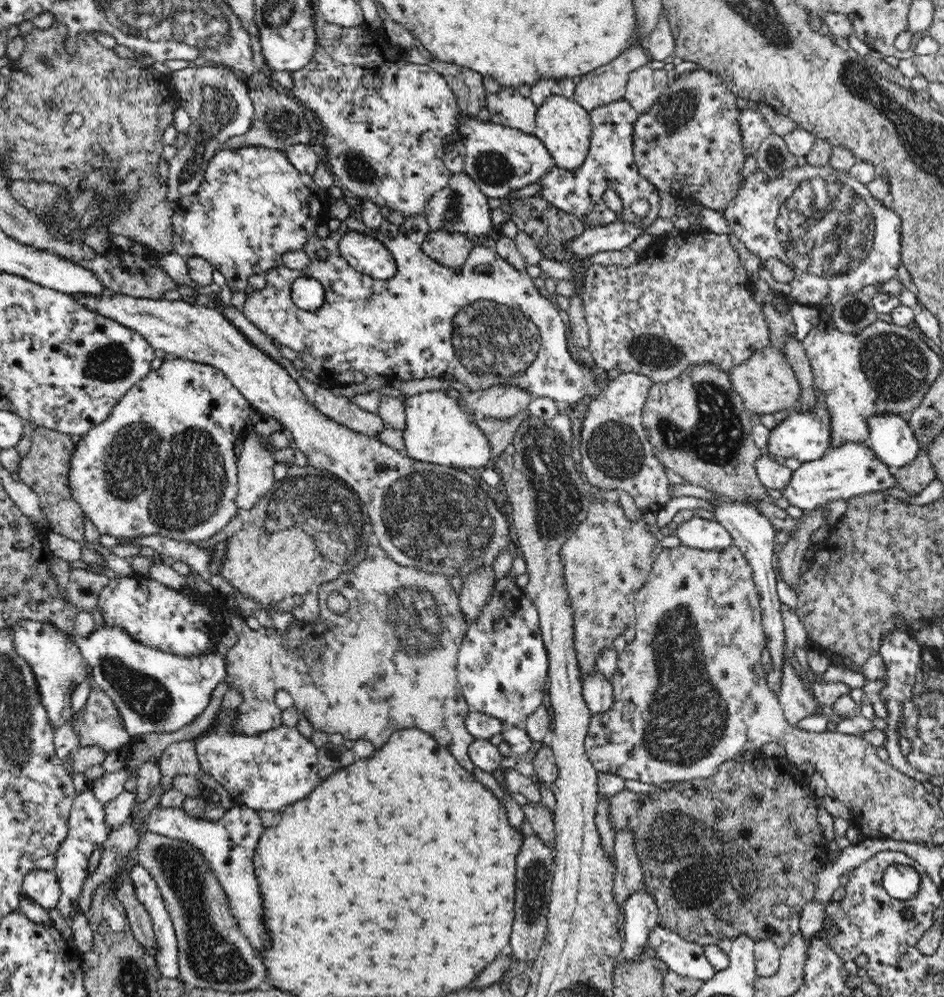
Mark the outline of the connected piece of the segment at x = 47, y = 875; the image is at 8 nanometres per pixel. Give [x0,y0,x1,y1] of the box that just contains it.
[21,870,61,911]

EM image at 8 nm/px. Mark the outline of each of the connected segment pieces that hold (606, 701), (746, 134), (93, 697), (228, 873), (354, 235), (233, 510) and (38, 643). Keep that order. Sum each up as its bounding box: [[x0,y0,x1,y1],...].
[[582,671,614,715],[740,109,772,155],[73,688,137,756],[147,804,270,953],[338,231,398,280],[70,357,252,543],[11,619,86,726]]

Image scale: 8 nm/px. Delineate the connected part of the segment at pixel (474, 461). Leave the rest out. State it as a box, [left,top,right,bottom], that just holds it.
[404,391,492,469]

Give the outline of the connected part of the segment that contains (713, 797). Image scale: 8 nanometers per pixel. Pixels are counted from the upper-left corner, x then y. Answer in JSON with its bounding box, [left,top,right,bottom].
[609,754,828,950]

